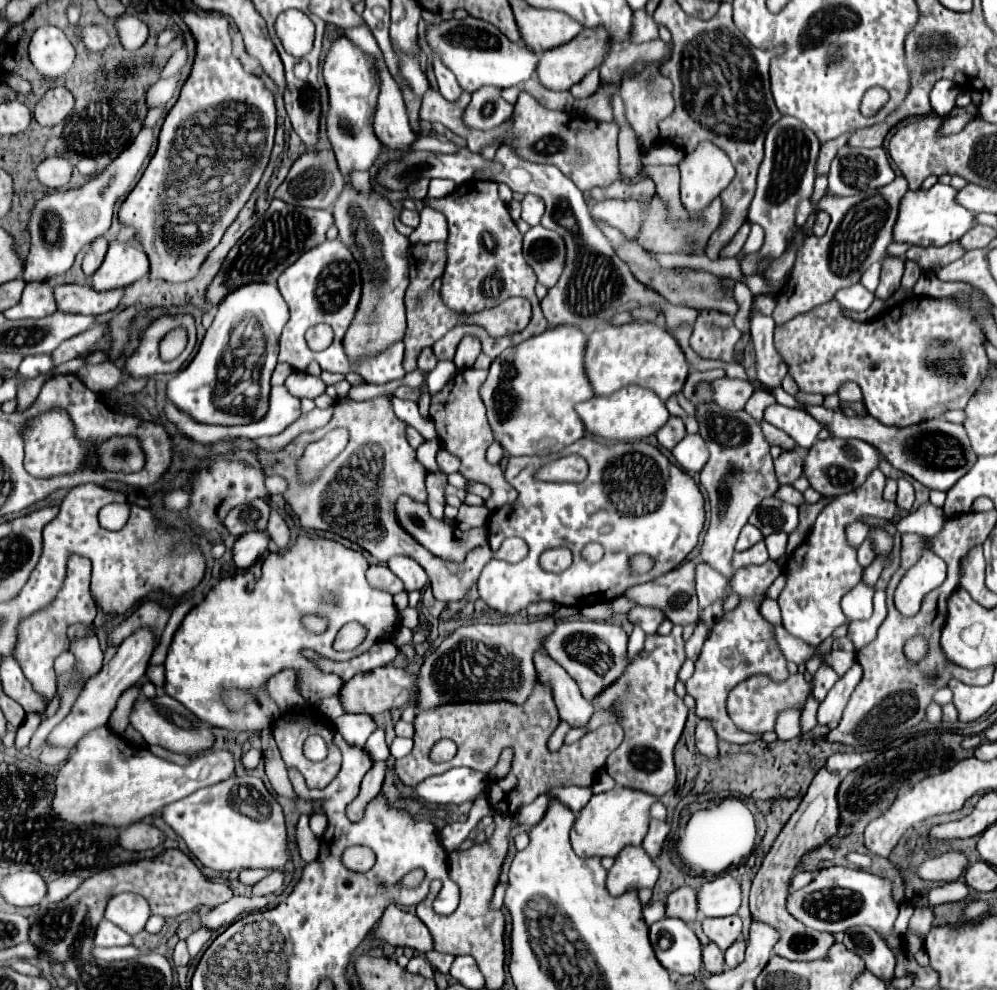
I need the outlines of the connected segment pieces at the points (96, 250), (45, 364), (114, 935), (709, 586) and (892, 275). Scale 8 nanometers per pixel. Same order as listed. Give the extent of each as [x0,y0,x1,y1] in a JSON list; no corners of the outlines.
[[83,236,107,276],[19,354,55,380],[95,920,133,946],[695,558,725,608],[875,256,903,300]]

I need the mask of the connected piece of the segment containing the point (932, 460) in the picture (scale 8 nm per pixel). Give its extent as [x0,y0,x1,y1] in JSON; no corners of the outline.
[805,404,977,492]

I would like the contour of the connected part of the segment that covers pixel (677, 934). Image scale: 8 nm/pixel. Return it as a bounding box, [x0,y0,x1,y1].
[649,918,701,974]

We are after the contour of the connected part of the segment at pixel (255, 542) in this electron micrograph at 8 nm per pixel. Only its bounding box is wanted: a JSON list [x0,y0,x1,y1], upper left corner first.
[233,530,271,570]

